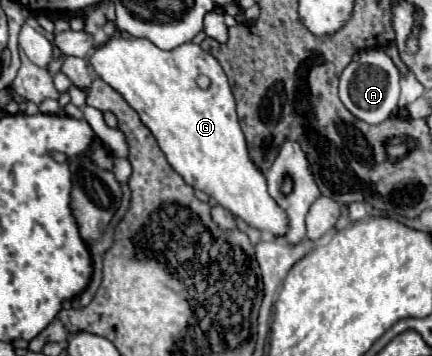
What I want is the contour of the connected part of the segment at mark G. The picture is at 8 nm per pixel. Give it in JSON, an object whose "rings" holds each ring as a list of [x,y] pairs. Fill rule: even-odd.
{"rings":[[[114,37],[104,47],[94,49],[92,55],[88,57],[88,63],[92,65],[94,73],[102,77],[108,85],[112,85],[128,101],[128,105],[140,115],[142,123],[156,137],[172,169],[188,185],[208,193],[212,199],[216,199],[224,209],[228,209],[234,217],[242,219],[246,225],[262,233],[270,233],[272,237],[284,237],[284,233],[288,231],[288,215],[268,195],[266,175],[260,173],[260,169],[256,169],[256,165],[252,165],[252,159],[248,157],[248,145],[236,117],[234,97],[226,73],[210,53],[202,51],[200,45],[196,43],[184,43],[176,49],[162,51],[148,39]],[[198,77],[200,83],[206,85],[206,89],[198,87],[196,83]]]}

